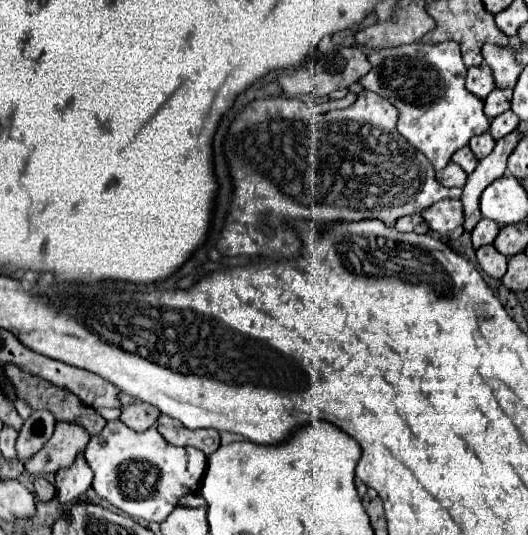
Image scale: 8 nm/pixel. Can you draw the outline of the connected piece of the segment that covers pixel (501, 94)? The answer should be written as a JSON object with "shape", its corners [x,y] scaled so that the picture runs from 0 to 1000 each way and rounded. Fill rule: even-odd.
{"shape":[[[938,164],[930,172],[930,179],[919,183],[919,213],[926,217],[926,224],[934,224],[938,217],[960,209],[964,202],[968,202],[968,168]]]}

